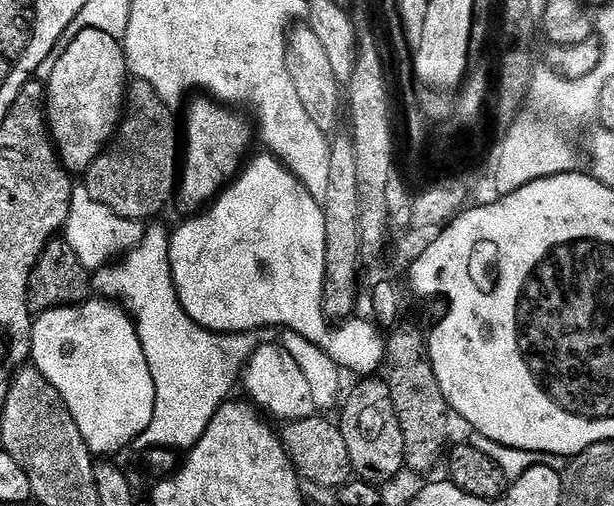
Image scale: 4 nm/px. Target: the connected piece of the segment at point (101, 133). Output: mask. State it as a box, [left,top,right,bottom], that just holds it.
[45,28,129,173]

